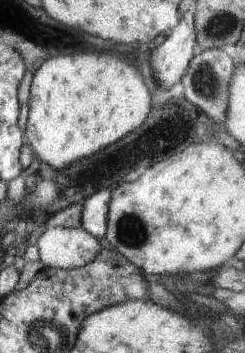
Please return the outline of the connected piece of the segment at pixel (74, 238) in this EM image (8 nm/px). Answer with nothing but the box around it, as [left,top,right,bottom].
[36,228,101,269]

